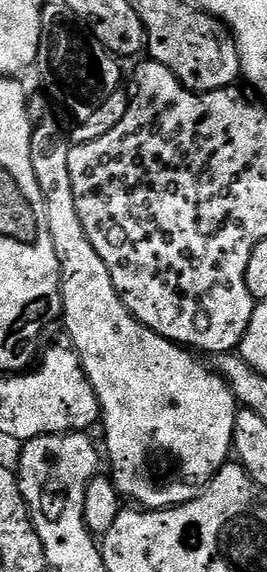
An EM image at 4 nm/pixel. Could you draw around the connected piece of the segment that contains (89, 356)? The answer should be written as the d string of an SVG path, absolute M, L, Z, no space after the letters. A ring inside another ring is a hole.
M44 120L35 125L32 130L32 141L30 142L30 162L34 166L34 178L38 178L38 186L42 190L42 198L46 202L46 223L50 226L50 238L54 238L54 250L58 254L58 262L60 263L60 289L64 295L64 315L62 317L62 325L68 331L71 347L80 355L80 364L84 367L86 378L90 382L90 386L94 390L94 394L100 403L100 420L102 428L104 424L104 444L108 447L108 456L106 452L106 464L112 467L110 479L125 501L131 502L133 505L139 506L145 510L155 510L157 508L175 508L177 504L185 504L194 498L198 498L207 488L208 483L213 476L218 474L218 470L229 463L230 457L233 455L232 439L234 438L234 422L236 421L236 413L238 405L236 395L228 389L228 381L220 375L219 372L208 368L200 360L195 360L193 353L187 347L175 344L172 340L167 340L164 336L159 336L154 330L150 330L145 324L140 323L128 308L120 301L120 295L116 292L116 288L112 285L110 278L110 270L106 266L106 262L102 262L102 258L98 258L98 250L94 250L94 246L90 246L90 238L86 238L86 230L82 230L82 218L78 218L78 206L74 206L74 186L70 186L70 147L69 137L66 132L60 129L60 124L56 120ZM160 456L173 456L176 459L176 484L159 484L156 476L152 473L152 468L148 463Z

